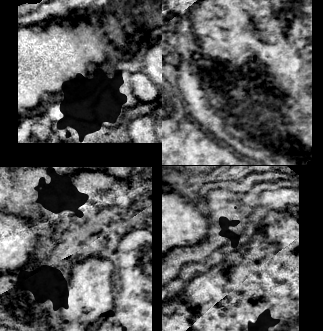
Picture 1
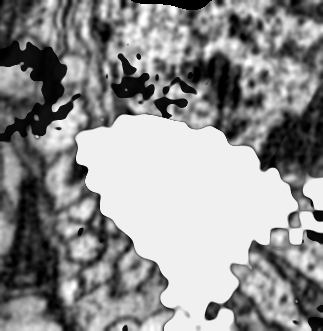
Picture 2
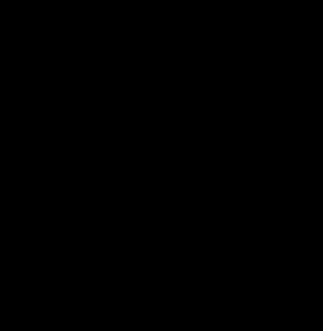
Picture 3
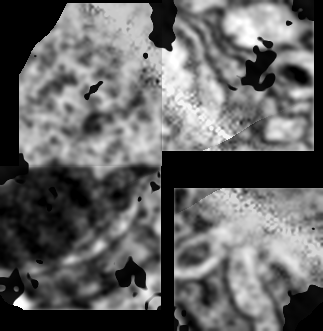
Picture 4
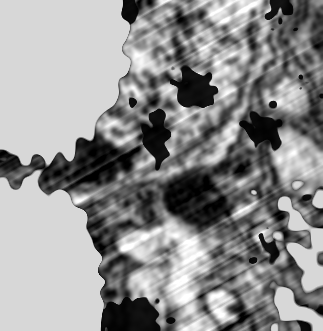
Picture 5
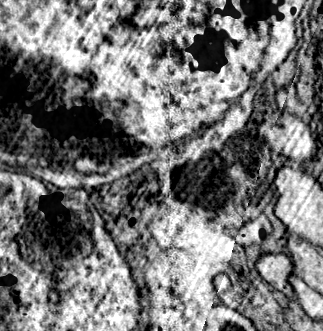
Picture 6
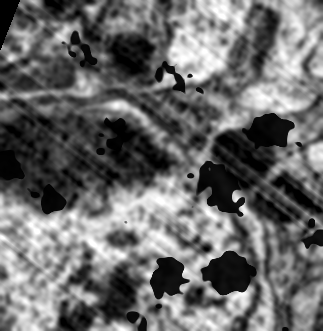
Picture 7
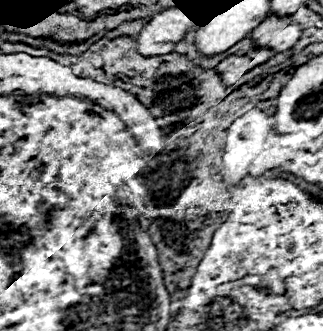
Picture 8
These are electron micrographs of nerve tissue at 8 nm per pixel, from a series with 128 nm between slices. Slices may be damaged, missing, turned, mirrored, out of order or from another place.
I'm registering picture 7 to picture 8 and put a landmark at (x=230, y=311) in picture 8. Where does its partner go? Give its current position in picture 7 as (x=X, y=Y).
(x=138, y=49)

